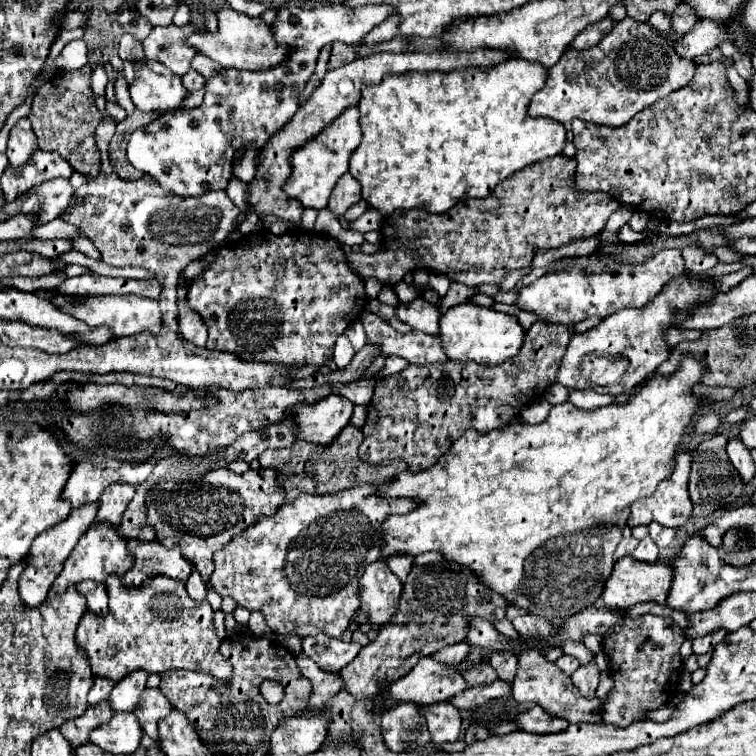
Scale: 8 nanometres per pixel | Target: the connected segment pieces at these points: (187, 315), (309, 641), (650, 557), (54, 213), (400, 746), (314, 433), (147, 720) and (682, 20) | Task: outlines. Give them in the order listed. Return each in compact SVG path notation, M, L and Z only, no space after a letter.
M185 301L179 303L179 329L187 341L195 343L197 347L205 347L207 323L203 319L199 319L197 313L191 311Z
M313 635L303 639L303 653L309 655L321 669L331 673L339 673L347 663L351 663L359 649L361 645L355 641L345 643L329 635Z
M643 537L637 545L637 549L633 551L633 557L643 563L655 563L657 561L657 545L649 537Z
M55 177L51 181L45 181L43 185L35 185L31 191L19 195L15 201L5 203L5 207L1 209L1 217L31 213L31 209L39 209L37 205L43 205L43 221L39 221L39 225L57 219L69 207L75 207L77 197L73 195L71 181L67 177Z
M399 703L381 717L381 733L391 751L423 749L431 737L415 703Z
M335 393L313 405L295 407L291 417L299 423L297 439L331 445L331 441L349 425L353 407L355 405L347 401L347 397Z
M145 687L145 691L141 693L141 699L135 707L135 715L139 719L139 725L143 727L143 731L147 731L149 737L157 739L157 721L161 717L167 717L167 713L171 713L171 703L167 701L165 693L157 687Z
M683 3L683 5L679 5L679 7L675 9L675 13L673 13L673 17L671 17L671 29L673 29L675 33L687 33L687 31L693 29L693 25L695 25L697 21L699 21L699 17L697 17L695 9L693 9L691 5Z

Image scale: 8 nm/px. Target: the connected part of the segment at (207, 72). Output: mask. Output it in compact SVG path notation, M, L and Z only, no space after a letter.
M205 55L195 57L195 61L191 63L191 67L193 67L193 69L197 69L205 79L209 79L211 75L217 75L219 71L223 71L223 67L221 65L215 61L211 61L211 59L209 59L209 57L205 57Z

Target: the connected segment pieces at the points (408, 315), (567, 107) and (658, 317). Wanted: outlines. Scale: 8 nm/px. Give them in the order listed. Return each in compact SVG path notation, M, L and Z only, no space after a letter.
M417 297L411 303L399 303L397 305L397 319L407 323L413 329L419 329L429 335L441 333L439 329L439 319L443 311L439 309L437 303L429 303L423 297Z
M625 17L599 45L585 51L569 49L559 63L549 69L549 79L531 99L529 113L559 123L569 123L579 117L619 127L635 113L653 105L659 97L667 97L667 93L687 85L693 73L695 63L679 57L665 35L657 33L649 23Z
M681 277L681 279L673 279L669 281L663 291L659 293L659 297L655 297L655 301L649 301L645 307L641 309L621 309L613 315L609 315L607 319L603 319L597 327L589 329L587 333L573 333L571 341L565 349L565 355L559 363L557 369L557 383L561 383L567 389L585 389L585 385L581 383L581 359L585 355L605 355L605 357L627 357L629 359L629 369L627 373L637 375L639 383L643 379L649 377L651 371L655 371L667 357L669 357L669 345L663 339L663 331L671 325L671 309L673 307L681 307L687 309L687 305L695 305L695 301L709 301L715 295L711 281L699 281L697 277Z

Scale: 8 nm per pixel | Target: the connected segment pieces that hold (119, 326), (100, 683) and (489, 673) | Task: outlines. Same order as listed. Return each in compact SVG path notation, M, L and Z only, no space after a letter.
M95 295L95 301L87 301L87 305L67 305L67 309L63 311L87 323L89 327L107 327L113 331L115 337L137 335L143 331L157 335L163 327L163 315L159 311L159 303L155 299L137 297L137 295Z
M95 677L93 687L89 691L89 705L95 705L95 703L107 699L109 693L111 693L111 689L113 689L113 685L115 683L111 679L107 679L107 677Z
M483 663L483 665L475 665L475 667L467 669L463 673L463 677L473 687L473 685L481 685L481 683L493 683L497 679L497 673L489 663Z

